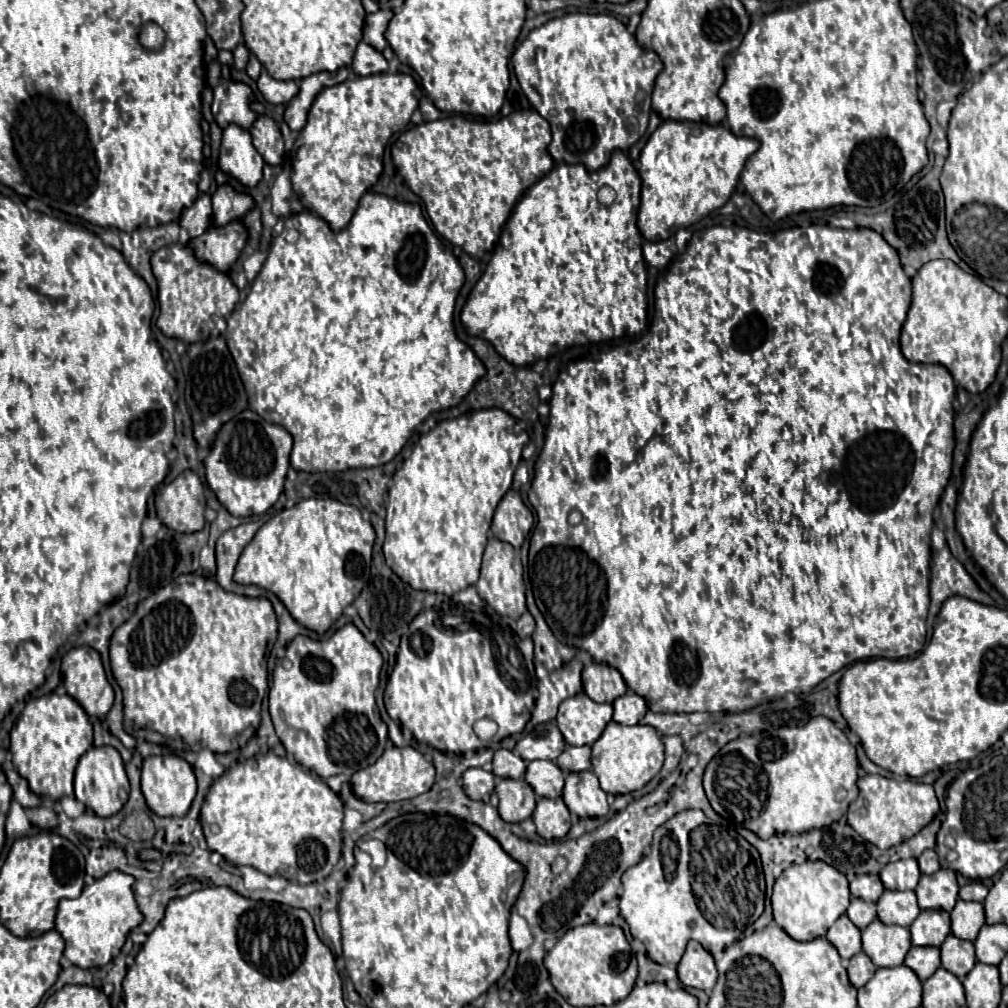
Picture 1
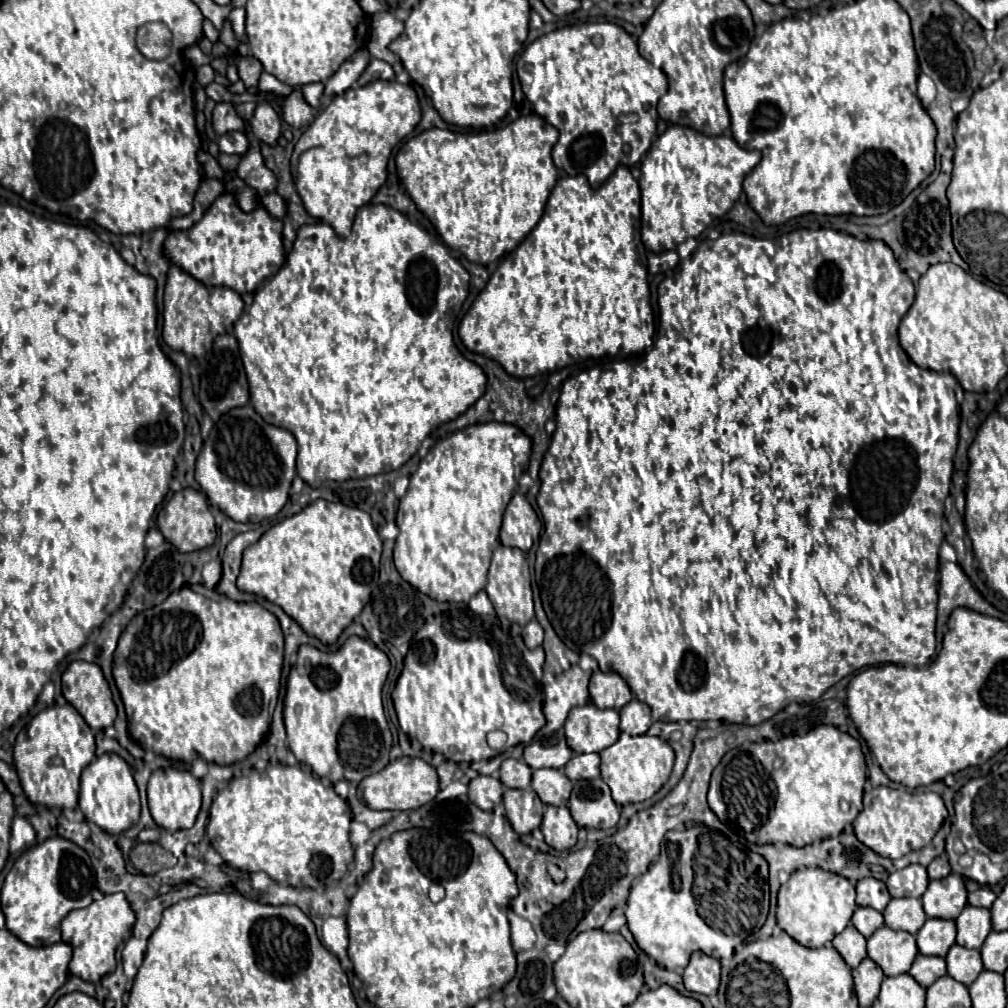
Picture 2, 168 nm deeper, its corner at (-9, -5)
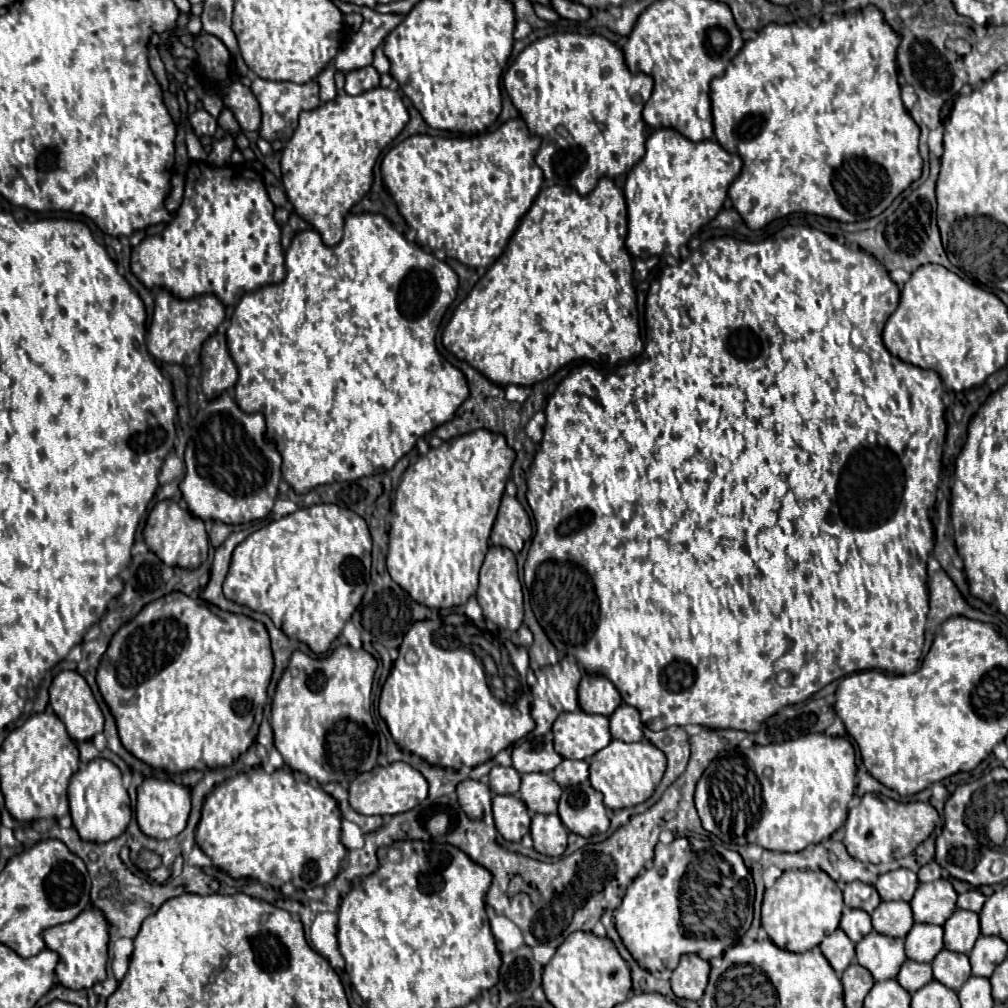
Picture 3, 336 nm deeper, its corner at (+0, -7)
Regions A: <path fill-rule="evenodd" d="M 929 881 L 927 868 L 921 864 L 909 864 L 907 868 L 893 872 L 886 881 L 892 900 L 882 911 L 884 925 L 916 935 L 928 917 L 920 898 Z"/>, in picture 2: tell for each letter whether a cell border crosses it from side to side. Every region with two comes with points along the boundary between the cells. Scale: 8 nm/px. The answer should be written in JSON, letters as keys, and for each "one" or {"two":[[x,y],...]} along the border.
{"A":{"two":[[892,898],[914,896],[919,899]]}}

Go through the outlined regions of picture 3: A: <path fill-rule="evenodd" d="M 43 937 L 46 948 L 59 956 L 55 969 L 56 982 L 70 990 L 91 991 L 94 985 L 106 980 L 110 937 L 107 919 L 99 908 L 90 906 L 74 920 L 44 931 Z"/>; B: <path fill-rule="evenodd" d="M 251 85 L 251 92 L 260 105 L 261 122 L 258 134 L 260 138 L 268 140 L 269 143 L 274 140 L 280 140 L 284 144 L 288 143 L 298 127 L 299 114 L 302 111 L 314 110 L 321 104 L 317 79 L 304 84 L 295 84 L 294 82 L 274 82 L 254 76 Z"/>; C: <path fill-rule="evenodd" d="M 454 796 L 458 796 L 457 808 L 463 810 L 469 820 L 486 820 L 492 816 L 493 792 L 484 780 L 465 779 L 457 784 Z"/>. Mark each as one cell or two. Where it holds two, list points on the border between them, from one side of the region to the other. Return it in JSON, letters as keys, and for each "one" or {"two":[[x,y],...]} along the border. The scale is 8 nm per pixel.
{"A":"one","B":"one","C":"one"}

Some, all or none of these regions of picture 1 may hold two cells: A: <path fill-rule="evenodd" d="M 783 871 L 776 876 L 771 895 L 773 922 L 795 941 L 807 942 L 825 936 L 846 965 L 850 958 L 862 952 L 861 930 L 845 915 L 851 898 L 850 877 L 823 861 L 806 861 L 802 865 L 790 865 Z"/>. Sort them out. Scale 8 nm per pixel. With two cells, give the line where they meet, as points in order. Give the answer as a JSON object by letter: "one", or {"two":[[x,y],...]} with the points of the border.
{"A":{"two":[[844,914],[827,929],[825,936]]}}

